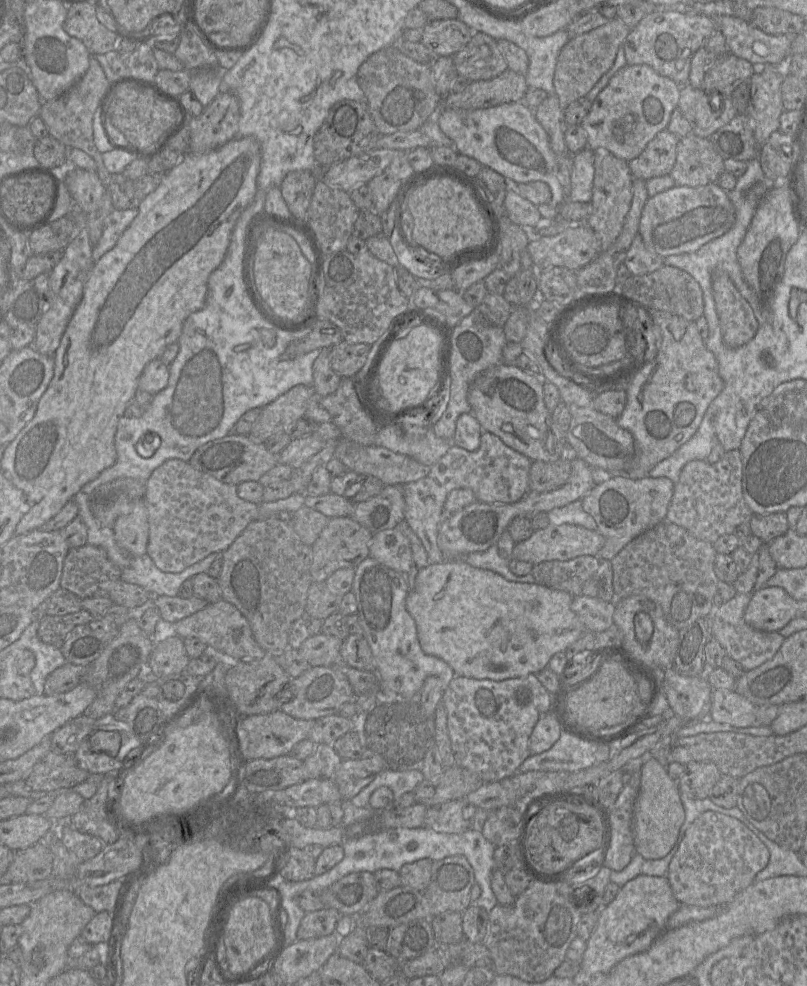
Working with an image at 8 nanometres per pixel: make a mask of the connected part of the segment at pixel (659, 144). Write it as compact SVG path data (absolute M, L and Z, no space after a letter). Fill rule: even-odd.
M667 129L658 132L644 150L628 162L632 177L648 180L670 174L678 141L679 137Z

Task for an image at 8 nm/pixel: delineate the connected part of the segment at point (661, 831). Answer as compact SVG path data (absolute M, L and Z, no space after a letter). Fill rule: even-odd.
M648 755L641 768L640 789L632 816L635 853L647 860L664 858L673 848L684 819L678 783L670 778L665 766Z

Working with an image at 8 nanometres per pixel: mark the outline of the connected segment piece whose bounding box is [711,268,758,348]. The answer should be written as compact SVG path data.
M714 268L711 279L723 341L731 348L738 348L755 336L758 321L749 303L722 268Z

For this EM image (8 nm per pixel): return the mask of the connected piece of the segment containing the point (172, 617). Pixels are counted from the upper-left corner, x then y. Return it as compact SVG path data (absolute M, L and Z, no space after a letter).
M153 596L162 620L175 623L205 608L209 603L197 596L184 599L179 596Z

